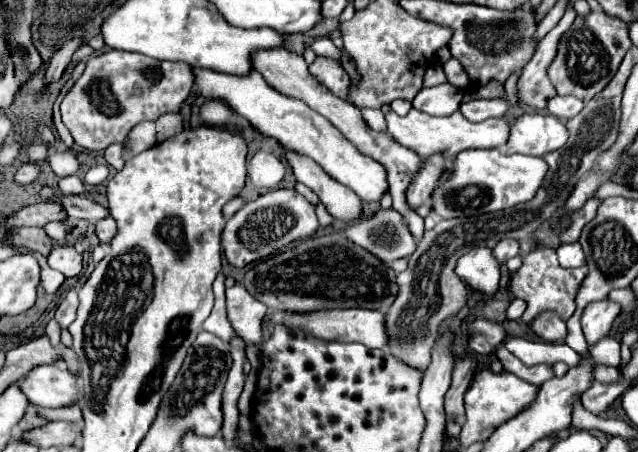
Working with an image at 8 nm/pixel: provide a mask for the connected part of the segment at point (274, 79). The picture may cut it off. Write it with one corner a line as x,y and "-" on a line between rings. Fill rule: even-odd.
272,47
272,49
258,49
252,53
252,67
262,73
262,77
268,81
270,87
274,87
276,91
288,95
288,97
294,97
294,99
300,99
304,101
306,105
310,105
314,111
318,111
320,115
324,115
344,137
348,137
362,153
374,157
376,161
380,161
388,171
390,171
390,177
388,177
389,194
392,197
392,207
406,215
410,209
404,201
404,191
408,189
410,185
410,179
412,175
416,175
418,167
420,167
420,157
410,151
410,149
404,149
402,145
398,145
390,135
386,133
374,133
362,119
360,115
360,109
352,103
346,103
338,97
334,97
332,93
328,93
326,85
320,85
320,81
316,81
310,71
308,71
308,65
306,61
296,55
294,51
286,49
286,47

